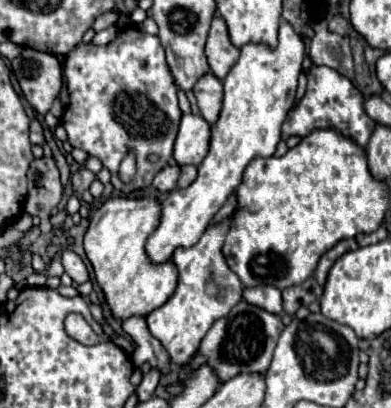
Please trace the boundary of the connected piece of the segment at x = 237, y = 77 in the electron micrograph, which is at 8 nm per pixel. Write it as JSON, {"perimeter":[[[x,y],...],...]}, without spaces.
{"perimeter":[[[290,23],[280,25],[280,41],[274,51],[266,45],[246,45],[230,73],[224,77],[224,97],[218,121],[210,127],[210,149],[198,165],[198,177],[186,189],[174,189],[160,201],[160,225],[146,241],[152,263],[170,261],[174,249],[192,247],[210,225],[214,213],[226,203],[242,179],[244,167],[258,157],[272,157],[280,141],[280,127],[290,103],[296,99],[298,75],[304,59],[302,37]]]}

